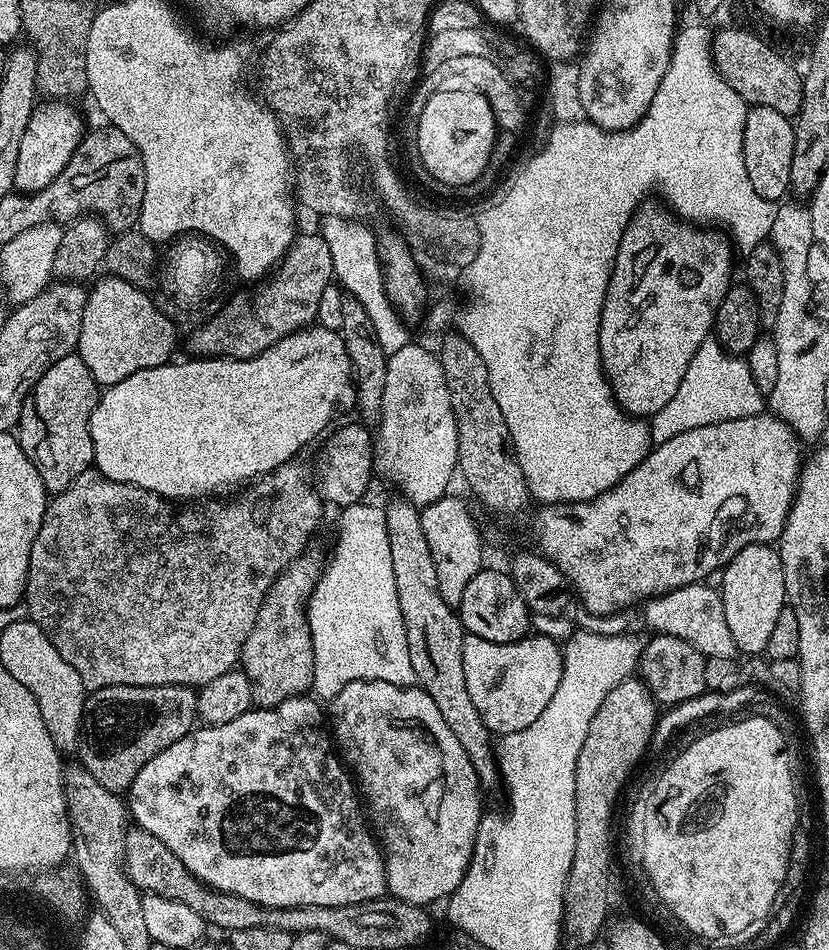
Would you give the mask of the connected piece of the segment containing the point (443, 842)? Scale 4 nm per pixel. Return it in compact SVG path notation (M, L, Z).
M355 680L342 686L342 690L338 690L338 694L333 696L327 705L326 712L330 717L330 732L334 737L335 747L342 757L343 763L350 769L351 775L358 785L359 795L366 801L366 812L370 817L371 827L382 845L388 892L400 900L423 906L431 906L430 904L435 900L447 901L453 890L462 882L468 869L468 863L472 860L474 842L478 834L478 822L482 815L482 807L480 808L482 785L480 779L476 777L476 771L470 758L466 758L466 750L462 750L458 738L454 738L454 730L450 730L450 726L446 726L446 722L438 714L438 706L434 706L434 698L430 698L430 694L426 694L424 689L419 686L403 688L394 686L390 682L378 684L368 680Z

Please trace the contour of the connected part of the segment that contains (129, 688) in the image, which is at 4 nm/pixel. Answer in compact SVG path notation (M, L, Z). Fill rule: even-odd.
M106 685L104 689L89 691L85 698L84 713L81 718L79 763L87 772L94 774L94 778L98 778L98 782L106 790L117 794L127 793L138 770L142 770L142 766L150 762L154 754L162 754L166 746L174 746L178 738L193 731L198 720L196 694L195 687L186 685L142 686L141 688L136 685Z

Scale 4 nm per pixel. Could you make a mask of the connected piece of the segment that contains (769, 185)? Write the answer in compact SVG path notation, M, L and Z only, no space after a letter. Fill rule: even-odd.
M770 106L749 107L746 114L746 126L742 130L742 158L746 162L746 174L750 174L750 182L762 198L777 202L785 199L790 192L790 162L794 162L793 121L787 116L778 114L778 110L770 110Z

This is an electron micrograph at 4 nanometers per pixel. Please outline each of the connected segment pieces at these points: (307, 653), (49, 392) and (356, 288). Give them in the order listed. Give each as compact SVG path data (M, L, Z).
M310 554L297 557L273 582L258 610L258 618L240 651L239 667L250 678L252 703L258 708L273 708L291 696L305 695L312 687L314 646L306 605L320 580L322 560Z
M73 354L58 358L58 362L47 368L24 399L18 439L26 458L34 462L34 470L38 470L45 492L65 492L78 474L93 467L92 435L88 423L100 400L101 391L94 374L86 370L86 362L82 362L80 355Z
M326 215L321 217L318 223L320 237L330 249L335 279L349 295L362 302L384 352L391 355L394 350L400 350L410 342L406 328L408 326L385 293L383 268L377 256L375 233L364 229L358 220L340 215Z

